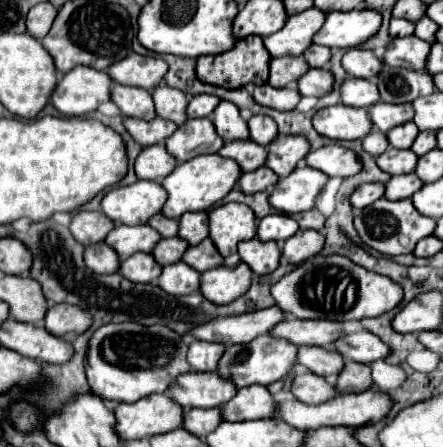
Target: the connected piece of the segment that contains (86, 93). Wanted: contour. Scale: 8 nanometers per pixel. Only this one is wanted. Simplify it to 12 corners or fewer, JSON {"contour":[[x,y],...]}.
{"contour":[[80,66],[64,74],[52,104],[84,116],[110,100],[112,78]]}

